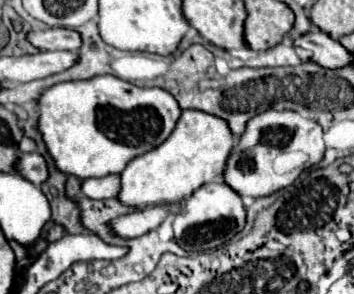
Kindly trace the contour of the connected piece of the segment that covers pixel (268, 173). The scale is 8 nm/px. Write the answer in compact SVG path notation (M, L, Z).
M266 110L248 120L244 134L234 142L226 160L222 180L240 196L268 196L290 186L302 170L318 164L324 156L322 128L292 110Z

